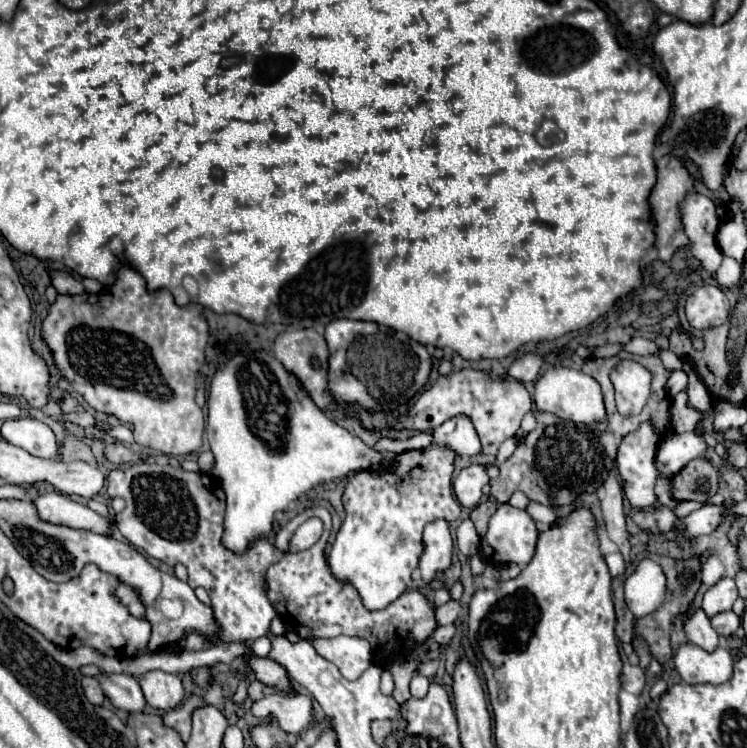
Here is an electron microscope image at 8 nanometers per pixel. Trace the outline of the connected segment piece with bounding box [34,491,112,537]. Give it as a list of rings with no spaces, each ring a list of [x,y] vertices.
[[[52,491],[52,493],[40,495],[40,497],[34,499],[34,503],[38,507],[40,519],[44,519],[48,523],[66,525],[66,527],[72,527],[72,529],[84,529],[84,531],[92,531],[92,533],[98,533],[98,535],[112,537],[110,521],[106,517],[92,511],[84,503],[72,501],[70,497],[66,497],[62,493]]]

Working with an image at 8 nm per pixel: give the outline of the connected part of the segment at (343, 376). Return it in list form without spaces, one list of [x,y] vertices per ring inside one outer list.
[[[334,319],[326,325],[324,337],[330,351],[328,389],[336,403],[360,405],[368,413],[394,413],[402,405],[408,405],[416,397],[416,393],[428,383],[432,357],[422,343],[412,341],[404,333],[370,321]]]

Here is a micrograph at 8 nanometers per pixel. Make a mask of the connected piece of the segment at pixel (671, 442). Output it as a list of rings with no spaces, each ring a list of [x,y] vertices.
[[[668,433],[662,437],[656,451],[656,467],[660,475],[672,475],[682,471],[692,459],[706,457],[708,445],[702,435],[696,433]]]

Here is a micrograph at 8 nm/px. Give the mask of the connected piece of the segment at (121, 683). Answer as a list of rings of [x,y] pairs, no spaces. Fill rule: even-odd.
[[[98,675],[98,681],[114,707],[140,713],[146,709],[146,699],[140,683],[130,675]]]

